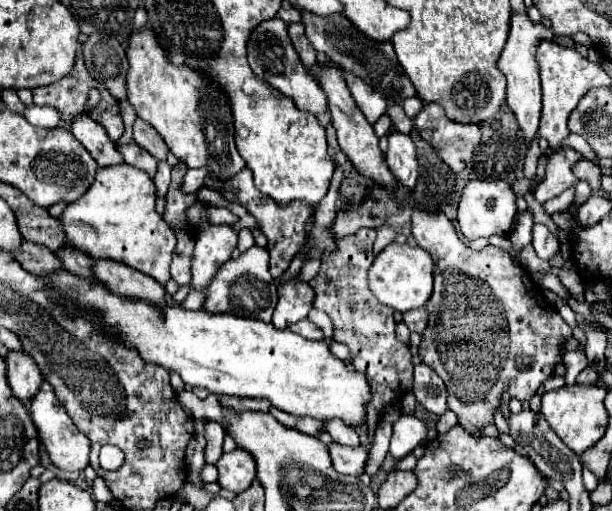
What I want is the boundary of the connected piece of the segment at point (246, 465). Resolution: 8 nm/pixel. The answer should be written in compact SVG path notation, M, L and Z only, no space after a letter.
M235 449L231 453L223 453L217 461L219 483L223 489L231 489L235 493L245 491L253 479L257 477L255 459L245 449Z

